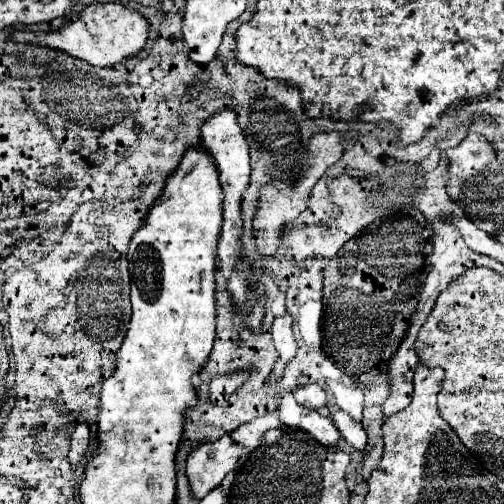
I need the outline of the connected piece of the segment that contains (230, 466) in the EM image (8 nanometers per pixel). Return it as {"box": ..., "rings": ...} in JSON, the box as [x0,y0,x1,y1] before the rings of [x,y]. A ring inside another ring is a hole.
{"box":[185,434,245,500],"rings":[[[229,434],[217,442],[205,442],[199,448],[191,450],[187,458],[185,474],[189,478],[191,496],[201,500],[221,484],[221,480],[235,470],[237,460],[245,454],[245,448],[235,444]]]}

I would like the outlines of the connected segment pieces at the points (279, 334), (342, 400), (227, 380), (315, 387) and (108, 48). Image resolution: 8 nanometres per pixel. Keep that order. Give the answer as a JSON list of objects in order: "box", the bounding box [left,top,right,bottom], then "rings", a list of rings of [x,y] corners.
[{"box":[271,312,297,382],"rings":[[[283,312],[281,316],[275,318],[275,322],[271,326],[271,336],[273,336],[275,348],[279,352],[279,360],[277,360],[273,376],[271,376],[271,380],[275,382],[275,380],[281,378],[285,364],[297,354],[297,342],[295,342],[293,330],[291,330],[291,316],[289,316],[289,312]]]},{"box":[325,380,365,420],"rings":[[[327,380],[325,382],[327,388],[333,392],[335,396],[335,402],[341,410],[349,412],[353,416],[353,420],[362,420],[362,412],[364,408],[364,393],[365,389],[345,386],[341,382],[335,382],[335,380]]]},{"box":[209,370,249,406],"rings":[[[249,370],[215,376],[209,382],[209,402],[215,404],[215,406],[221,406],[247,378],[249,378]]]},{"box":[293,384,327,408],"rings":[[[305,384],[301,388],[297,388],[293,392],[295,400],[307,408],[319,408],[319,406],[325,406],[327,404],[327,394],[323,390],[321,384]]]},{"box":[11,4,149,66],"rings":[[[91,4],[79,12],[79,18],[65,24],[59,30],[47,32],[29,32],[29,30],[11,30],[11,40],[17,44],[39,44],[59,52],[65,52],[73,58],[89,62],[93,66],[115,66],[121,58],[133,56],[145,48],[149,22],[135,10],[123,4]]]}]

